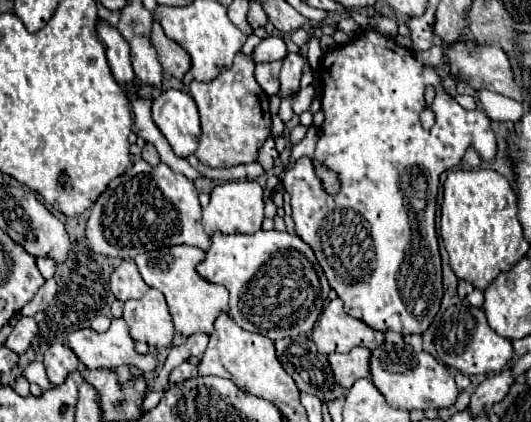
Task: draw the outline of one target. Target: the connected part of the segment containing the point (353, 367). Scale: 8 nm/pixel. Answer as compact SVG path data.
M353 348L347 354L331 354L329 356L333 374L345 392L355 384L355 380L371 378L369 358L371 358L371 350L367 350L367 348Z

